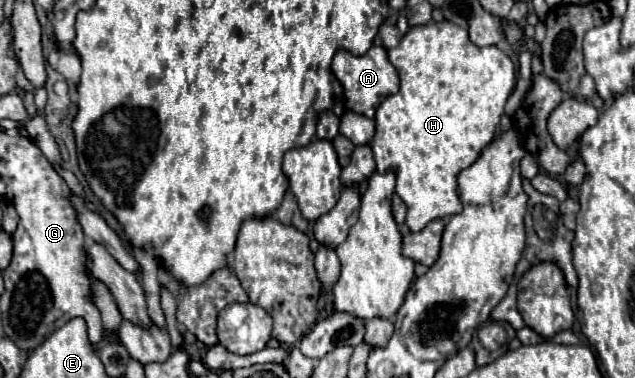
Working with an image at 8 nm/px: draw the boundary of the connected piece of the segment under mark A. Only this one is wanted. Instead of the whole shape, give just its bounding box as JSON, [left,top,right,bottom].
[332,46,400,118]

